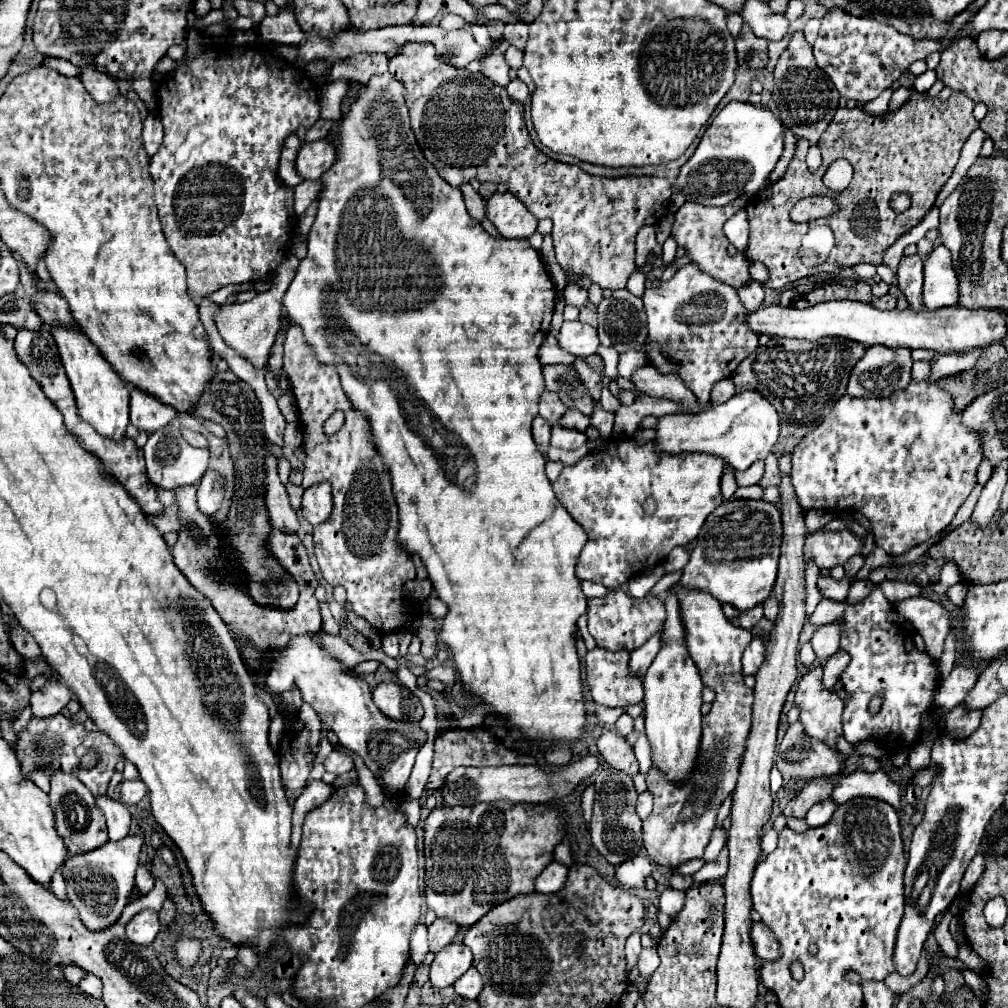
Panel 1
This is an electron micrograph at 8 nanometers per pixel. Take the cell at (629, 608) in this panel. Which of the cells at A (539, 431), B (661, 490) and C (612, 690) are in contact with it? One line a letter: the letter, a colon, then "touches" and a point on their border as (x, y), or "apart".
A: apart
B: touches (617, 589)
C: touches (614, 651)

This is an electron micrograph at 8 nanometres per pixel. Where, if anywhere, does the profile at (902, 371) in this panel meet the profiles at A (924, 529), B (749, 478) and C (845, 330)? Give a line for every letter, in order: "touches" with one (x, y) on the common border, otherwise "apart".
A: touches (879, 396)
B: apart
C: touches (889, 347)

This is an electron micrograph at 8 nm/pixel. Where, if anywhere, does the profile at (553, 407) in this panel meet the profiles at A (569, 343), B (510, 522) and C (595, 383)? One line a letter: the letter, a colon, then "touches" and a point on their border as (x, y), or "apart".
A: apart
B: touches (539, 402)
C: apart

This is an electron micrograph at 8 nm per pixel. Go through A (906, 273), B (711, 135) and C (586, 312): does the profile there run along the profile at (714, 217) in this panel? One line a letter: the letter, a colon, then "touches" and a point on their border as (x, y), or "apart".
A: apart
B: touches (717, 205)
C: apart

